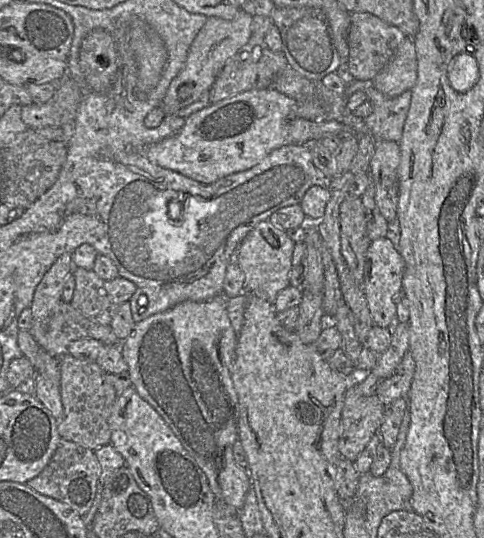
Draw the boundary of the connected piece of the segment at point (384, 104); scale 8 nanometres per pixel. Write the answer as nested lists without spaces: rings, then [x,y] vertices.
[[[354,80],[346,84],[344,96],[348,99],[356,91],[364,92],[372,106],[372,112],[364,122],[374,140],[399,142],[410,106],[411,91],[387,97],[375,88],[372,80]]]

